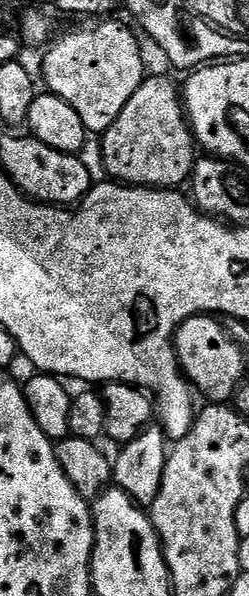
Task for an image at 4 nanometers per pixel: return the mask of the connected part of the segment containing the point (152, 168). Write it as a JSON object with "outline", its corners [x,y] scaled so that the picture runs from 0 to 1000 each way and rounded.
{"outline":[[[659,126],[582,131],[538,163],[506,169],[506,183],[474,190],[474,203],[414,221],[410,233],[418,280],[454,302],[631,317],[723,317],[767,302],[771,280],[795,265],[787,228],[739,190],[727,148]]]}

